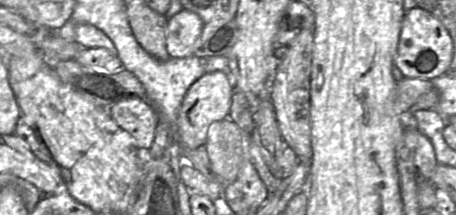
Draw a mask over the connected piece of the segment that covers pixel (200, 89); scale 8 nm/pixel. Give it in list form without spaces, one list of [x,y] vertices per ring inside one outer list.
[[[222,71],[205,73],[187,90],[177,115],[177,140],[182,145],[195,149],[204,146],[209,127],[213,122],[229,119],[233,87],[229,77]]]

